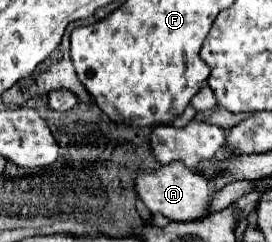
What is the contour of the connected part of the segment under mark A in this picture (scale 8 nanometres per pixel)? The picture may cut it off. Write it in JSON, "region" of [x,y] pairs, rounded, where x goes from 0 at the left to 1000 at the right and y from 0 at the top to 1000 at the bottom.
{"region":[[[658,665],[555,715],[511,715],[496,740],[496,781],[555,880],[592,880],[621,913],[732,913],[768,888],[768,839],[783,806],[768,806],[761,740],[739,715],[688,698]]]}

